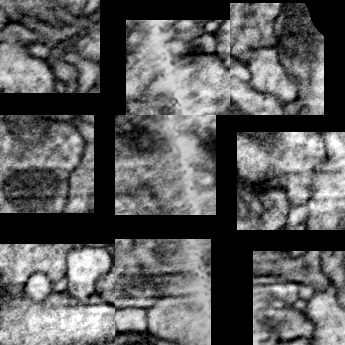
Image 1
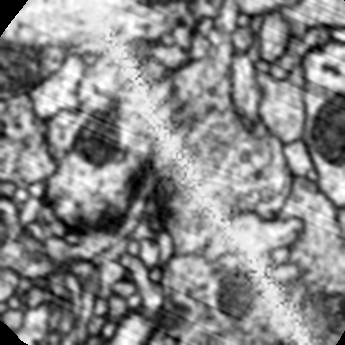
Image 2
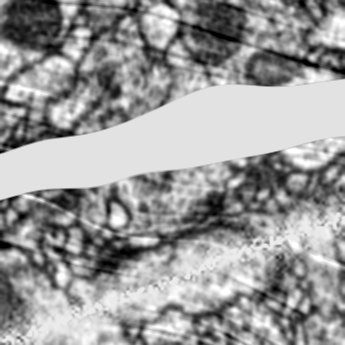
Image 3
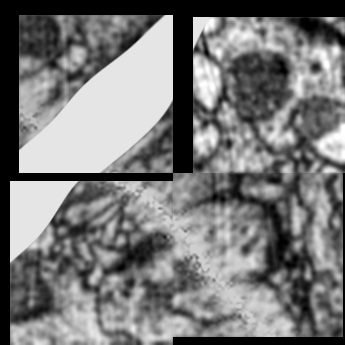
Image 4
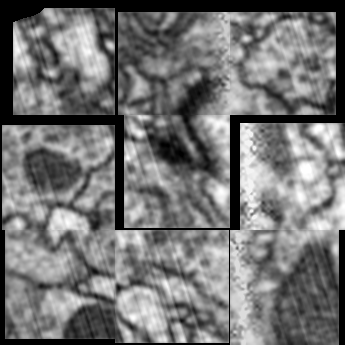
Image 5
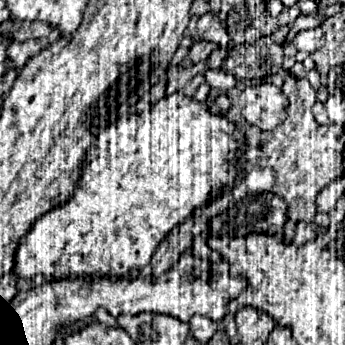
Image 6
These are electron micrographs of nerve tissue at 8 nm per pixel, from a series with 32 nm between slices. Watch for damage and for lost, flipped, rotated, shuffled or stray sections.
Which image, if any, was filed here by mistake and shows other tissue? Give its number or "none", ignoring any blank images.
6

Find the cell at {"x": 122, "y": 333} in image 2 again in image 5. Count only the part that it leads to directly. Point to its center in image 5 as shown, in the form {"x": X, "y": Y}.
{"x": 78, "y": 49}

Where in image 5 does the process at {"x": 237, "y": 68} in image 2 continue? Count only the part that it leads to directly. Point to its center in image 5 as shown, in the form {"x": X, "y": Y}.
{"x": 176, "y": 289}

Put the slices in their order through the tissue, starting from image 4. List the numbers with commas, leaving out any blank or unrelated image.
4, 3, 1, 5, 2

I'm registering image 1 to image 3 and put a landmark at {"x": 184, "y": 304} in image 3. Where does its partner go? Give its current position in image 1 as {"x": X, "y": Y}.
{"x": 244, "y": 82}

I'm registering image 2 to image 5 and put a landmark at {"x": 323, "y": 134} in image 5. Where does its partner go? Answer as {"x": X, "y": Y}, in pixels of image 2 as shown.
{"x": 64, "y": 89}

